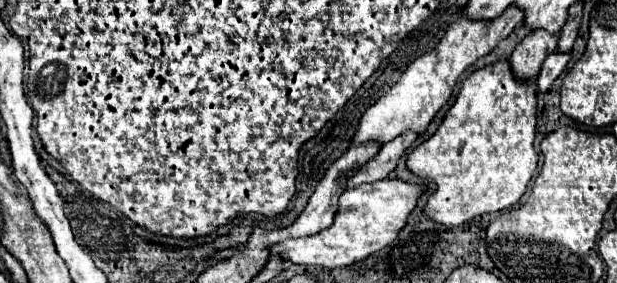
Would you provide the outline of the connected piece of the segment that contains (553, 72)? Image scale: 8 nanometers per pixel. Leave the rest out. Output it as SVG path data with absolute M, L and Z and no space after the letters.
M553 51L553 53L545 59L545 63L543 63L543 67L541 67L541 73L539 73L539 77L537 77L537 87L539 87L539 91L547 91L547 89L551 87L551 83L553 83L553 81L561 75L561 71L565 69L569 57L571 57L569 53Z

